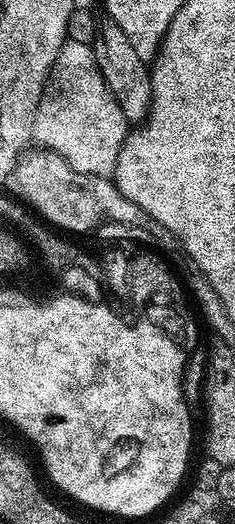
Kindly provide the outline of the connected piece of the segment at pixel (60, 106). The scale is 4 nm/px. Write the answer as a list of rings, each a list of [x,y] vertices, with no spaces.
[[[67,39],[62,44],[60,53],[54,62],[54,70],[50,72],[46,80],[46,87],[42,91],[42,100],[36,109],[34,118],[33,138],[39,139],[41,146],[47,151],[54,151],[76,173],[88,173],[89,175],[113,176],[116,157],[122,148],[122,142],[128,134],[128,121],[100,69],[96,65],[94,48],[88,44],[80,44],[77,41]]]

